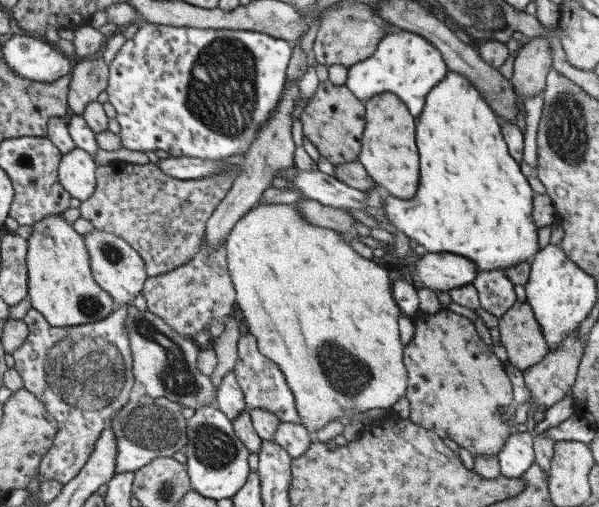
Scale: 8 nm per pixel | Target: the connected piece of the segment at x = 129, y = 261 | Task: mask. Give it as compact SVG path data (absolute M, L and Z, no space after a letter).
M95 228L84 236L94 280L113 298L118 306L128 302L132 303L143 292L146 279L149 278L146 274L147 266L144 259L125 240L109 232Z

